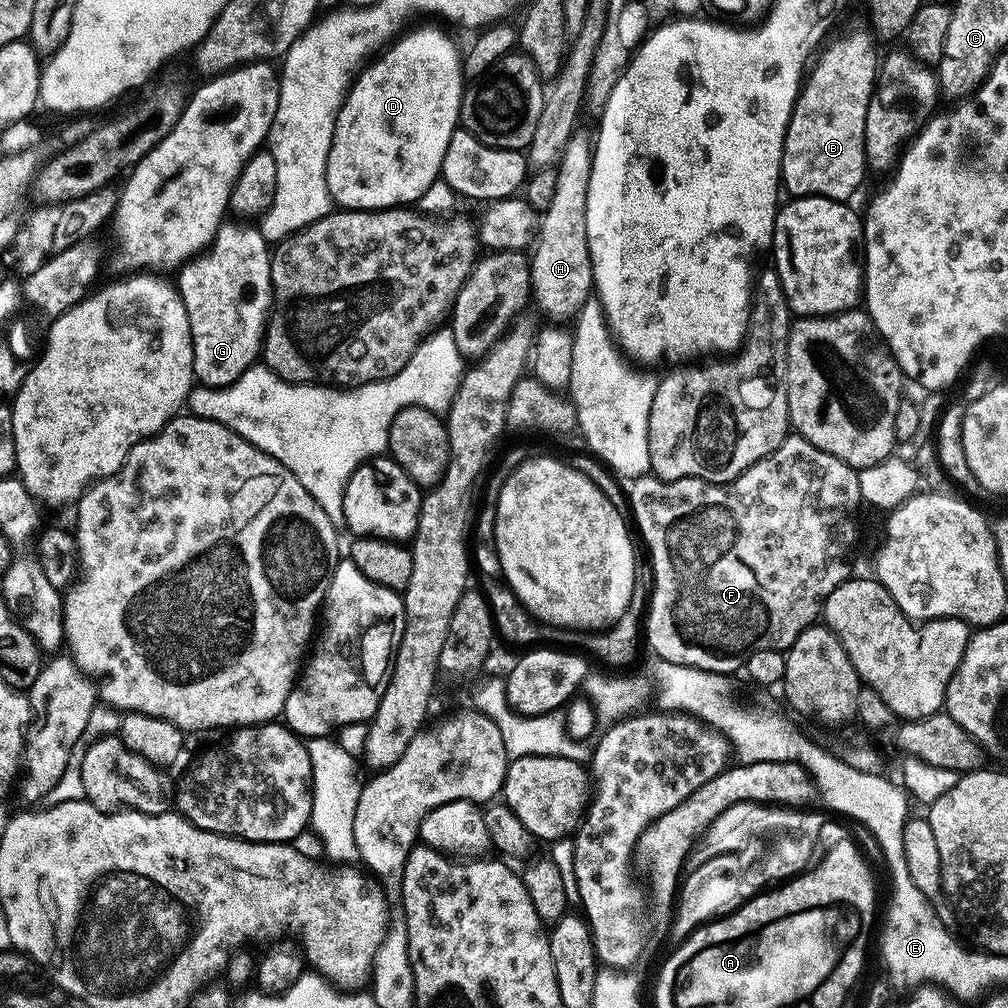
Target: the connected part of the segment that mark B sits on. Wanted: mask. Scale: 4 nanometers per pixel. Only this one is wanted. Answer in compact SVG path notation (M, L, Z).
M852 32L849 36L834 41L828 49L825 47L819 53L820 61L811 65L803 81L796 104L792 108L782 150L780 179L783 191L789 197L825 196L831 200L848 202L853 199L851 196L859 190L860 183L864 180L864 172L868 168L868 159L864 157L866 106L870 106L872 91L876 89L878 79L878 56L876 60L873 37L869 36L864 32Z

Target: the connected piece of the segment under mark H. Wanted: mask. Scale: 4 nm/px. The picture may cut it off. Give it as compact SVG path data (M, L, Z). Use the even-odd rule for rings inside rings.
M572 135L560 159L557 189L554 190L549 208L539 217L535 244L530 252L534 304L552 322L571 321L579 315L584 303L594 292L590 246L586 238L586 194L590 186L594 144L589 137L587 140L580 135Z

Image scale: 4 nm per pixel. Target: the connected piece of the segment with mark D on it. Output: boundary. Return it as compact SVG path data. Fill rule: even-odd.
M420 28L417 32L410 33L409 36L403 36L401 35L395 42L389 43L357 75L352 87L348 89L344 105L341 106L340 112L336 115L334 138L326 162L326 186L332 195L333 205L339 206L341 209L383 210L397 206L412 206L420 201L422 194L426 194L426 190L434 181L441 179L440 167L446 158L446 146L450 146L450 138L457 132L460 124L460 98L466 87L466 79L461 72L462 52L461 49L456 49L455 42L446 33L439 32L436 28Z

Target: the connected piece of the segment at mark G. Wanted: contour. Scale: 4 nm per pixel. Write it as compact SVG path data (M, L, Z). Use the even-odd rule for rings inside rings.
M225 222L216 231L212 243L200 255L179 269L178 291L190 318L190 334L194 346L194 374L205 388L225 388L233 384L247 368L261 359L264 330L272 306L272 257L269 241L259 227L247 228L244 222Z

